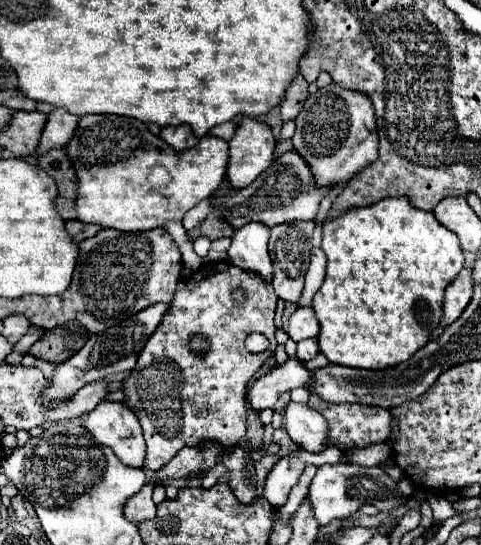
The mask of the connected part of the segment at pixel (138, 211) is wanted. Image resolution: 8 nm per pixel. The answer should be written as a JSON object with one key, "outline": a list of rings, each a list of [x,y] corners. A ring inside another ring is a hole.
{"outline":[[[84,115],[66,149],[80,179],[76,211],[82,223],[98,223],[120,231],[148,231],[160,227],[178,243],[184,265],[200,267],[202,259],[196,257],[186,237],[182,217],[196,203],[214,195],[224,181],[228,161],[228,143],[224,139],[204,135],[196,147],[184,153],[172,153],[142,121],[120,115]],[[156,165],[168,171],[170,181],[152,187],[148,175]]]}

